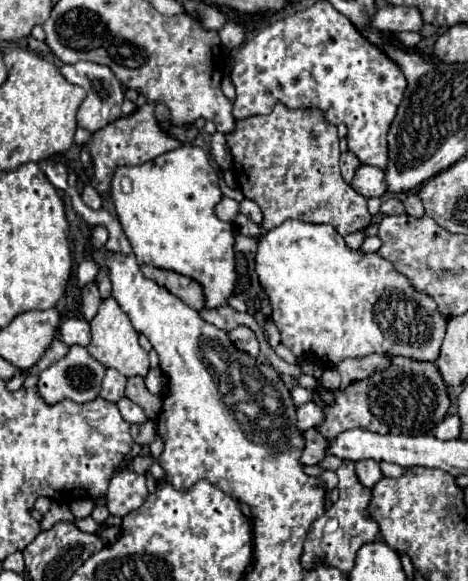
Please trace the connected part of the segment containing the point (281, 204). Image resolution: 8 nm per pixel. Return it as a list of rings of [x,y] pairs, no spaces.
[[[282,101],[272,113],[238,119],[236,129],[226,133],[234,159],[234,177],[246,199],[260,205],[264,213],[262,229],[270,231],[286,219],[334,225],[340,235],[348,235],[370,225],[366,199],[358,195],[340,175],[340,149],[336,125],[328,123],[322,109],[290,109]]]

